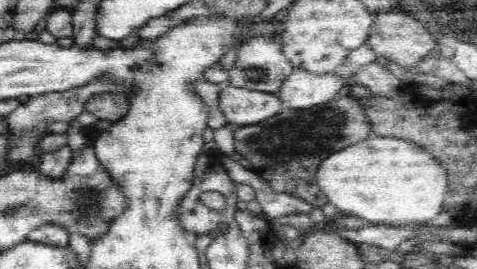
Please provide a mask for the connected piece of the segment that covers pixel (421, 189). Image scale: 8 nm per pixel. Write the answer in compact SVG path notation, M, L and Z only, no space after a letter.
M369 136L365 141L337 151L321 162L316 173L316 183L327 202L337 208L342 216L355 216L361 221L396 228L423 225L443 212L449 193L447 173L437 161L425 149L409 141Z

